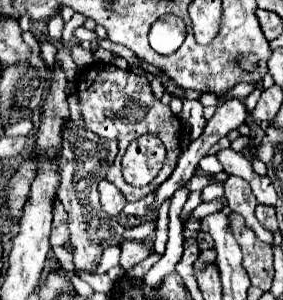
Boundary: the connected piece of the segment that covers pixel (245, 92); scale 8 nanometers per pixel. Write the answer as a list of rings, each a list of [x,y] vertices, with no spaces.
[[[239,83],[235,85],[224,98],[224,101],[230,98],[245,99],[255,88],[253,83]]]

